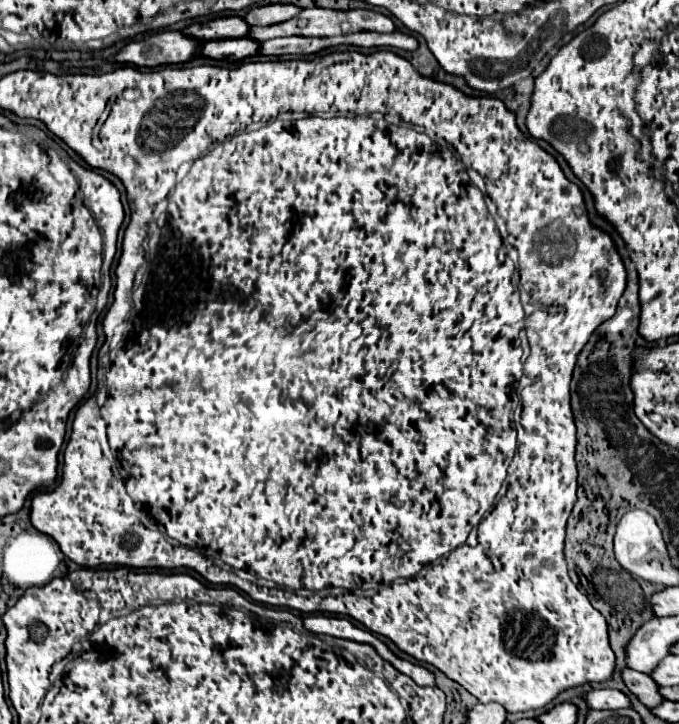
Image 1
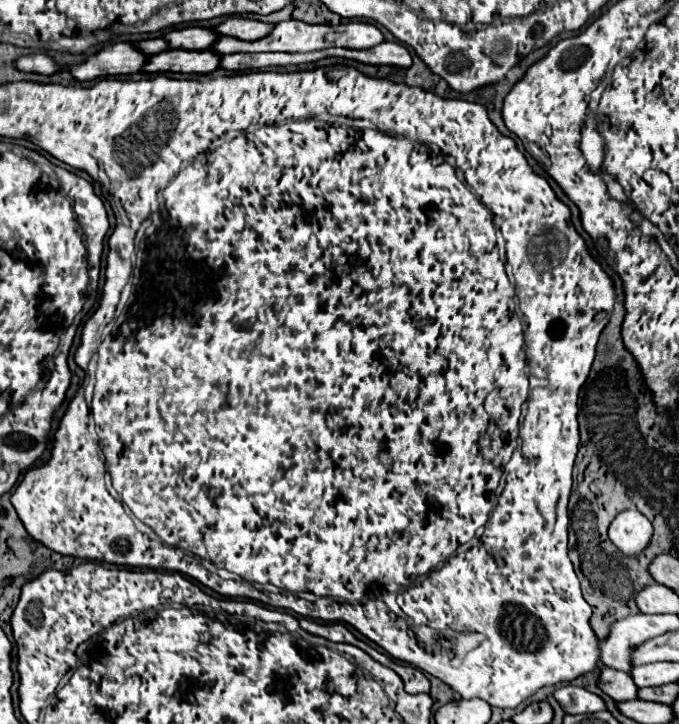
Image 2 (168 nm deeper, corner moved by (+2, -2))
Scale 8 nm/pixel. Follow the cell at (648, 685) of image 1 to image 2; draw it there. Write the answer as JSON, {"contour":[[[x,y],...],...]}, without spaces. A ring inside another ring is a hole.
{"contour":[[[602,667],[600,673],[600,689],[610,695],[614,701],[634,701],[636,699],[636,683],[628,673]]]}

